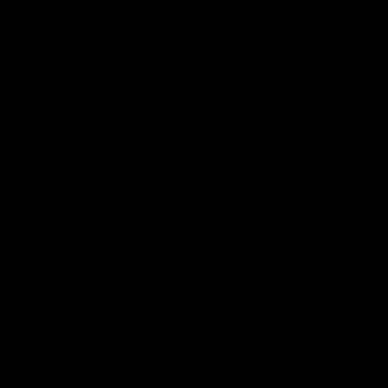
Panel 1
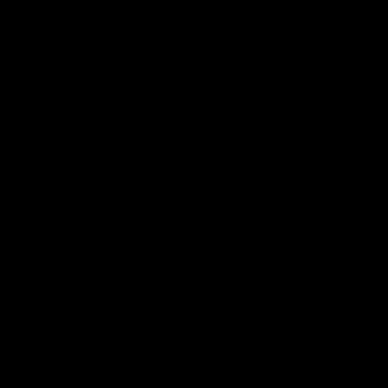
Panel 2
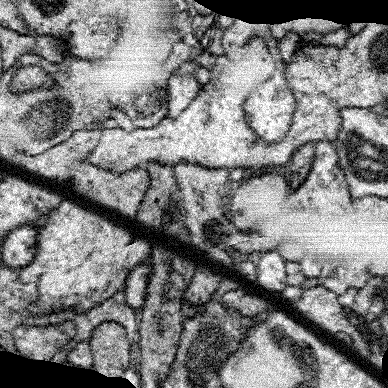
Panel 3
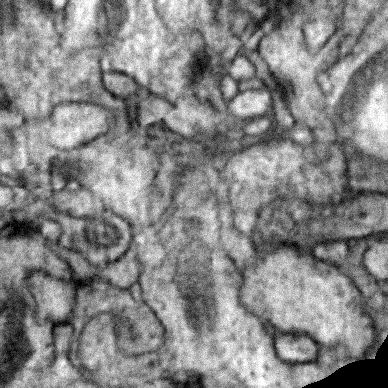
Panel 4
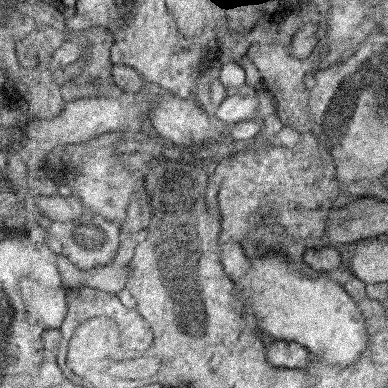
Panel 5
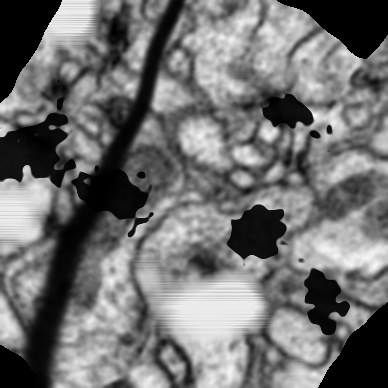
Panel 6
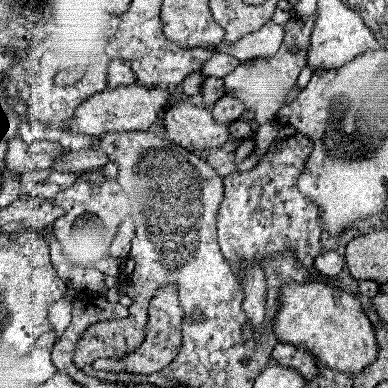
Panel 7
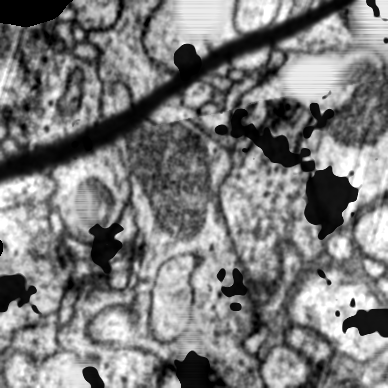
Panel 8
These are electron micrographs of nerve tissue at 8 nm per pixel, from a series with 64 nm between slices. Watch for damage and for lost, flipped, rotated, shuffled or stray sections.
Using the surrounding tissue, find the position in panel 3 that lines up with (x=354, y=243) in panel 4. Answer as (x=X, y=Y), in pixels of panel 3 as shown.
(x=135, y=316)

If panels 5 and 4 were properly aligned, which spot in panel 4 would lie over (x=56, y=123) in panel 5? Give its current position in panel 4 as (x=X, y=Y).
(x=45, y=128)

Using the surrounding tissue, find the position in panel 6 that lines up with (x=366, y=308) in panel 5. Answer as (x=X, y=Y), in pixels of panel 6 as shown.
(x=255, y=365)

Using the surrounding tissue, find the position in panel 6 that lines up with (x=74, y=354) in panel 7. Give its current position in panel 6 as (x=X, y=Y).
(x=24, y=279)

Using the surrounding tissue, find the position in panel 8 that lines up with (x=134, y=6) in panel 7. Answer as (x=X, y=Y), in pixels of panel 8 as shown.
(x=124, y=21)

